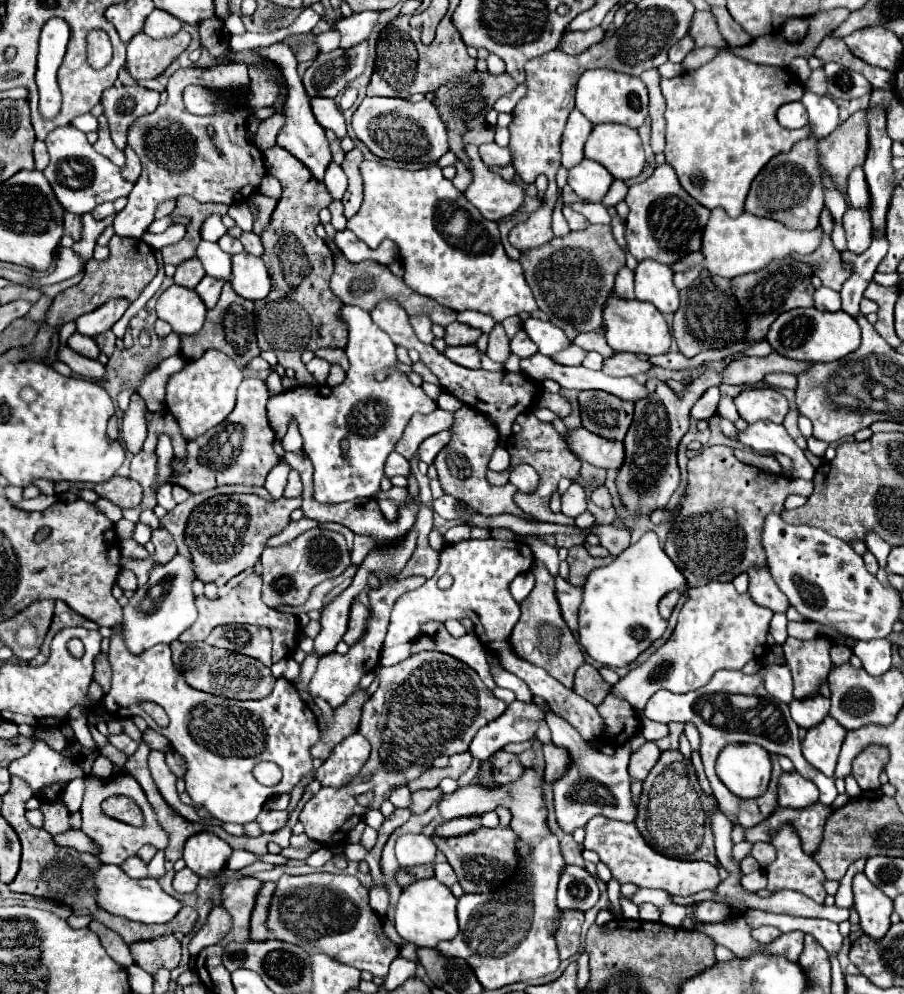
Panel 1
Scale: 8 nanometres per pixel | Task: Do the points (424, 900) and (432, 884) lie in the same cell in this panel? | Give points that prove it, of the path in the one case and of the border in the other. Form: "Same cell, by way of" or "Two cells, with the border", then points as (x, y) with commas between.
Same cell, by way of (425, 892)

